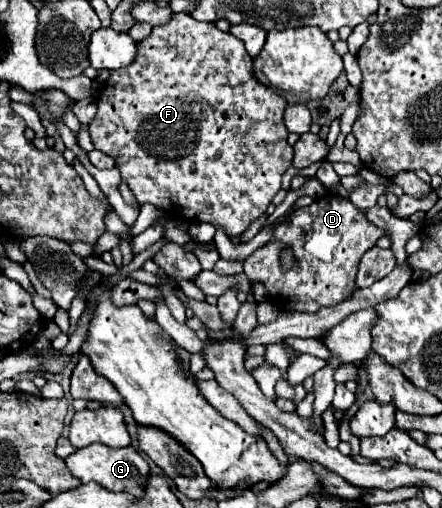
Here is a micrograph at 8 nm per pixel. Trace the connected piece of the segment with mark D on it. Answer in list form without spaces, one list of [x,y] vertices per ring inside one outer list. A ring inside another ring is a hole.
[[[328,192],[310,206],[297,209],[284,224],[280,224],[272,240],[246,258],[244,272],[250,282],[262,282],[266,286],[276,308],[318,312],[324,306],[334,306],[352,296],[360,258],[366,250],[376,246],[382,236],[386,236],[384,230],[372,226],[352,202]],[[282,248],[290,248],[296,260],[290,270],[282,270]]]

